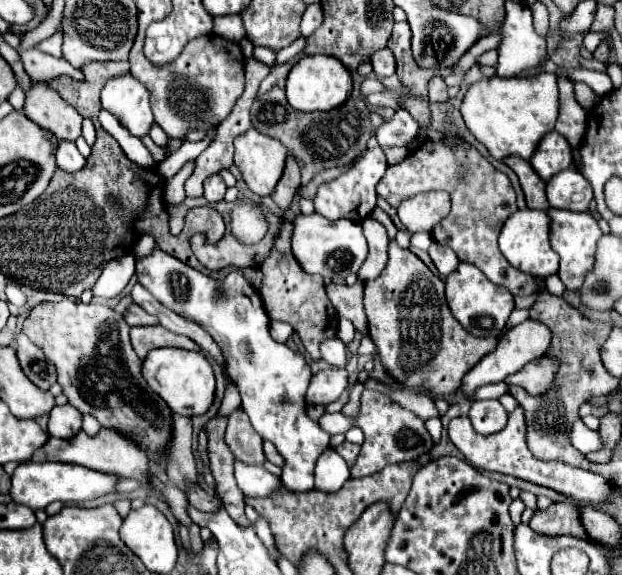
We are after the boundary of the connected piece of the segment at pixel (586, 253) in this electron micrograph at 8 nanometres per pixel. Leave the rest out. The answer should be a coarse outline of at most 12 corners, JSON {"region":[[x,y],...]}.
{"region":[[549,209],[559,277],[579,291],[603,235],[591,213]]}

